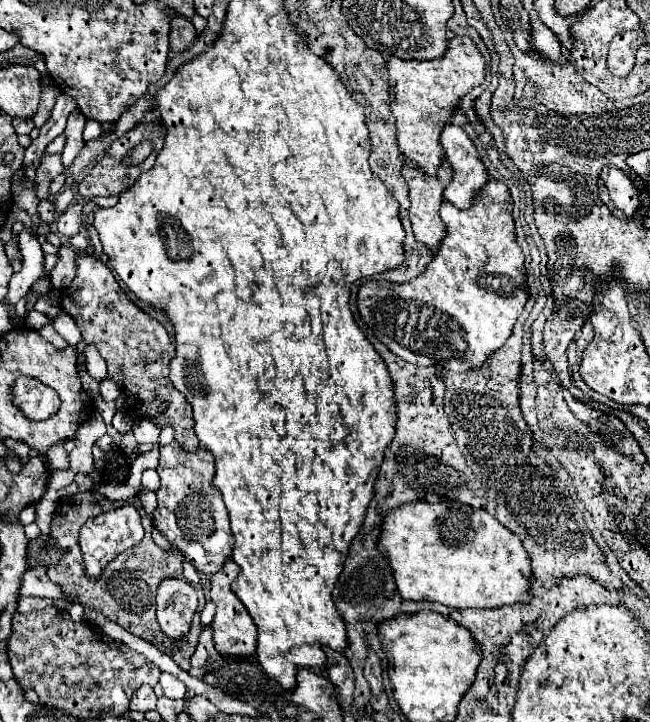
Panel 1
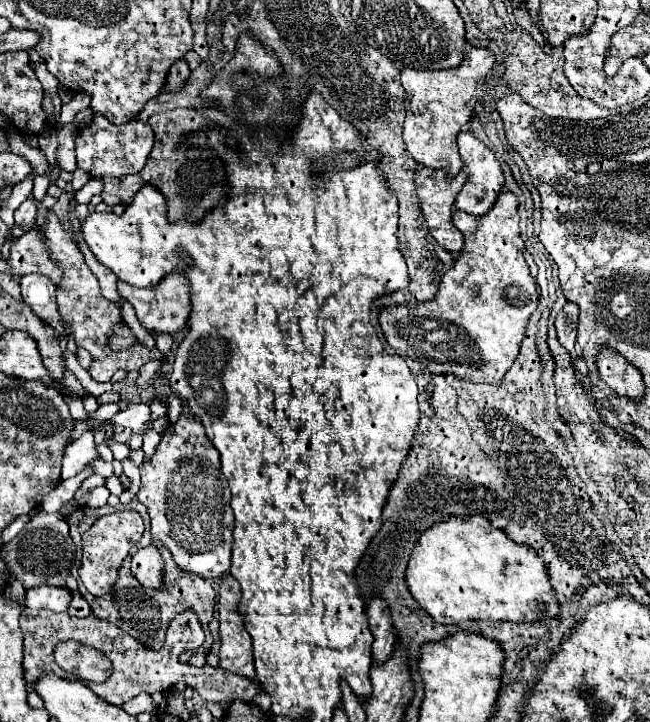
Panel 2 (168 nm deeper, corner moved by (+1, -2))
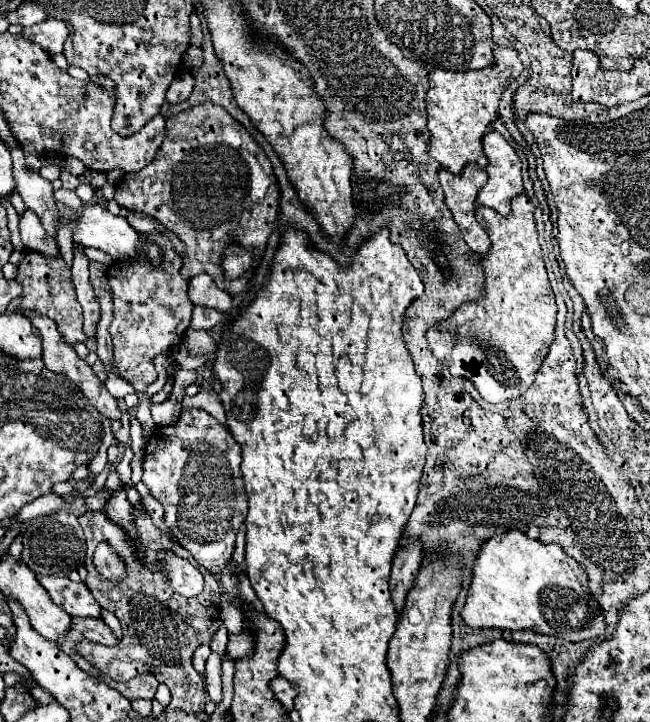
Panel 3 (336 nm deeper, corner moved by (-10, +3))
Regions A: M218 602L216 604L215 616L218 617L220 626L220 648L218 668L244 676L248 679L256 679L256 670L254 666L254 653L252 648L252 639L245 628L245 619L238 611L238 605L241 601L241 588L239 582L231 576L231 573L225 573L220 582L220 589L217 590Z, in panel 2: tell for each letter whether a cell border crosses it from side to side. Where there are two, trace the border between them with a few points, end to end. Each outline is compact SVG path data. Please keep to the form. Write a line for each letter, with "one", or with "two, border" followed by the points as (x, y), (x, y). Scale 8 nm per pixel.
A: one

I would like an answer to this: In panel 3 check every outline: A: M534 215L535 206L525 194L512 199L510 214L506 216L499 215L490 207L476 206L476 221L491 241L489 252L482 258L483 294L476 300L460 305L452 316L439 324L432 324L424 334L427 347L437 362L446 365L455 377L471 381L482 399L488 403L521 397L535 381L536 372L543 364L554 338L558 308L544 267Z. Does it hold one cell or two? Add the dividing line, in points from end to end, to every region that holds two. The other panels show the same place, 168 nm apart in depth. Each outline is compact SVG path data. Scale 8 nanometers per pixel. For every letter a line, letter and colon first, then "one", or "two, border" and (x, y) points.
A: one

